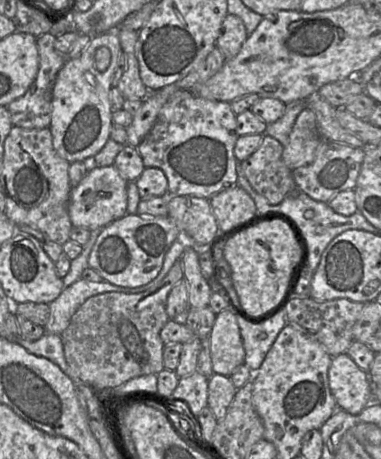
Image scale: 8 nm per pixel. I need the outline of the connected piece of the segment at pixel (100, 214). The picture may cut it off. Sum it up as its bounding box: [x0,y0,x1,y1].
[68,165,128,231]

